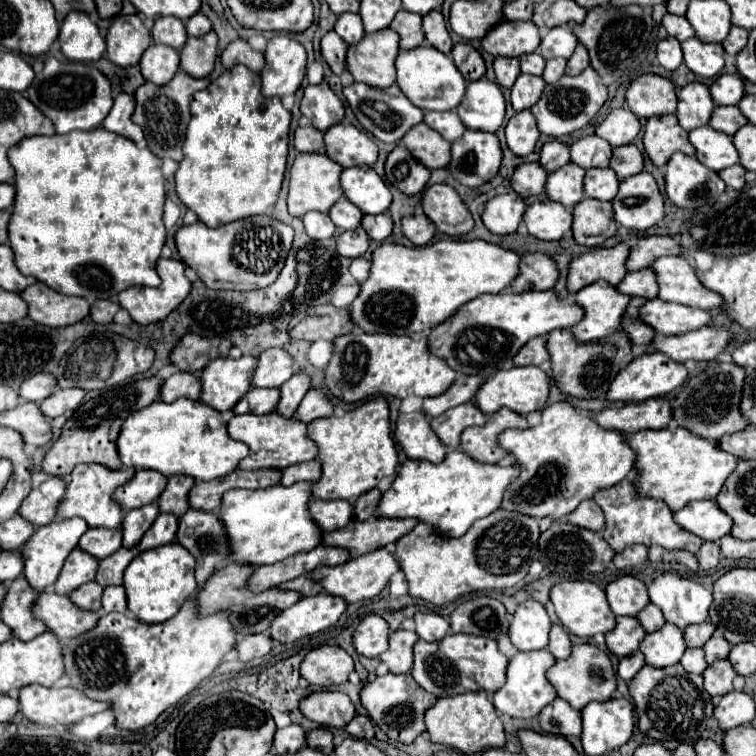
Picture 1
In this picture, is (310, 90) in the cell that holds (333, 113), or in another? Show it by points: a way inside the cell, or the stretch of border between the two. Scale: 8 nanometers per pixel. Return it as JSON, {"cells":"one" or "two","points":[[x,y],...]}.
{"cells":"one","points":[[331,104]]}

